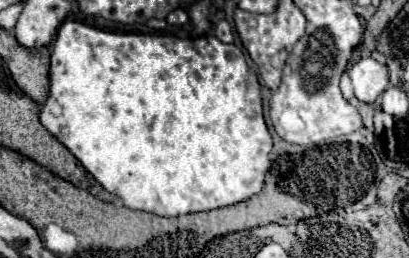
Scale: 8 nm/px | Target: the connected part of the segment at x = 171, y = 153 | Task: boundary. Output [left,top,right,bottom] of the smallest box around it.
[40,20,272,216]

